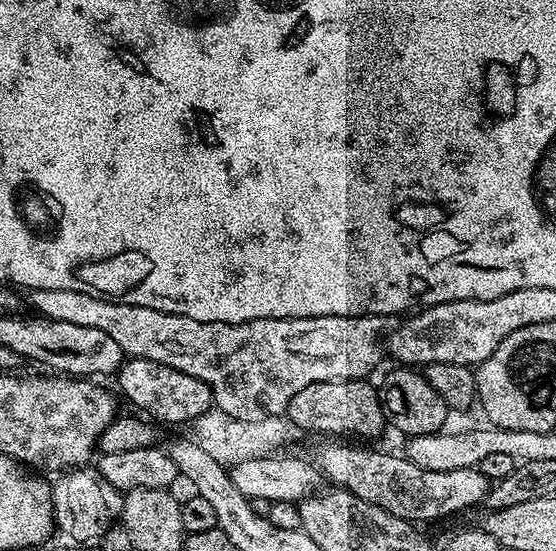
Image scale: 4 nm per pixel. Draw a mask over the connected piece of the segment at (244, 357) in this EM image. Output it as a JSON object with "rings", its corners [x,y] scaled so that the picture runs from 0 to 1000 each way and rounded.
{"rings":[[[81,525],[79,528],[58,526],[54,530],[56,550],[65,557],[68,570],[81,579],[95,583],[126,583],[131,590],[153,590],[160,597],[182,597],[218,626],[223,646],[239,652],[266,652],[282,655],[290,662],[304,662],[311,670],[326,670],[326,677],[340,677],[340,684],[354,684],[354,691],[369,691],[376,699],[385,737],[415,759],[430,759],[433,764],[462,764],[464,759],[484,759],[493,753],[509,753],[514,748],[520,728],[538,708],[549,706],[549,699],[570,699],[577,691],[613,691],[615,688],[660,688],[665,673],[682,659],[682,650],[692,644],[692,603],[698,599],[698,581],[685,572],[629,572],[628,575],[527,575],[525,579],[457,579],[439,586],[363,586],[347,583],[347,575],[326,575],[311,568],[290,568],[282,561],[261,561],[254,554],[232,554],[230,550],[205,550],[200,543],[183,543],[160,532],[138,532],[138,525]]]}

